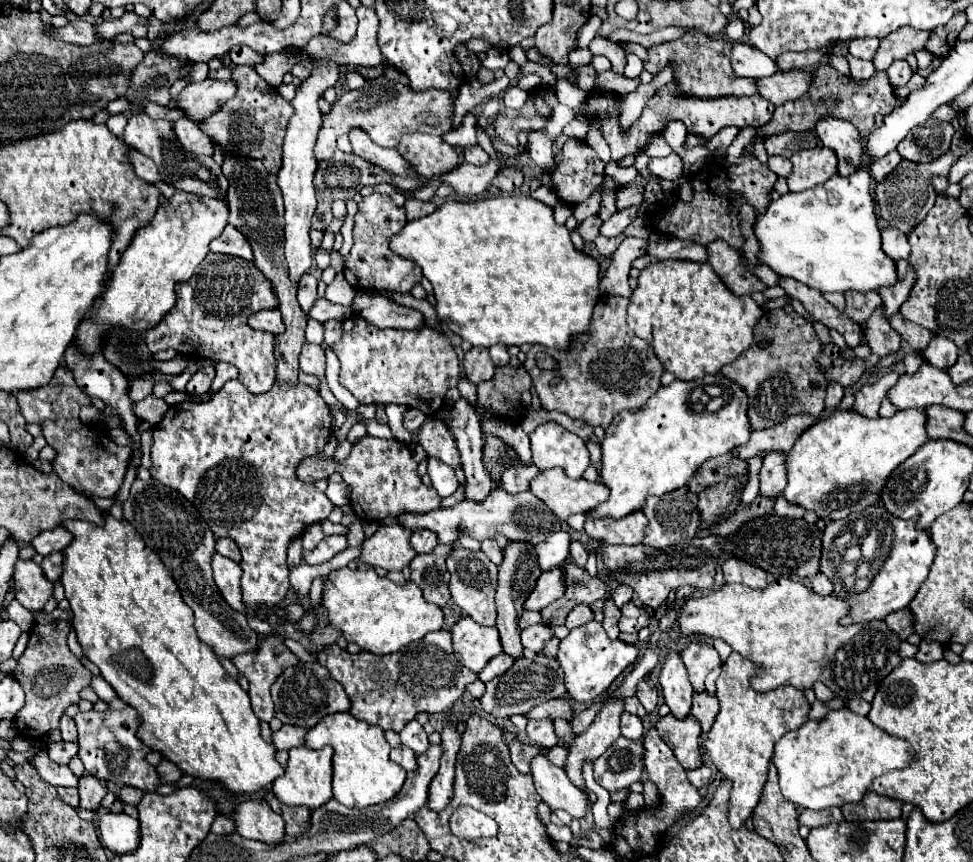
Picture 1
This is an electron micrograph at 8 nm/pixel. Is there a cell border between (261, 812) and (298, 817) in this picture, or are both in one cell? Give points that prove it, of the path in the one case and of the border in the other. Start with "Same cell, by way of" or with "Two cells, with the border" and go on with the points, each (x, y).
Two cells, with the border (264, 798), (272, 807), (272, 810), (280, 814), (280, 816), (282, 816), (282, 818), (286, 821), (285, 831), (287, 832), (287, 835)

